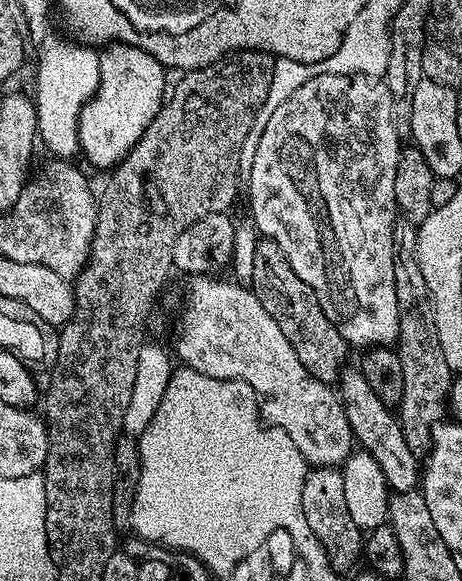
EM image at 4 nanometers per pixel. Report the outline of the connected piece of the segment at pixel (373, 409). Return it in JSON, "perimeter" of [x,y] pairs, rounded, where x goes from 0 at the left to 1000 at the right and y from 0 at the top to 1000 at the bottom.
{"perimeter":[[[742,632],[727,657],[727,673],[749,709],[751,728],[758,730],[764,756],[781,773],[805,783],[818,795],[846,845],[866,849],[894,843],[909,826],[909,799],[887,771],[879,754],[870,750],[864,721],[855,711],[801,670],[801,661],[786,652],[777,632]]]}

